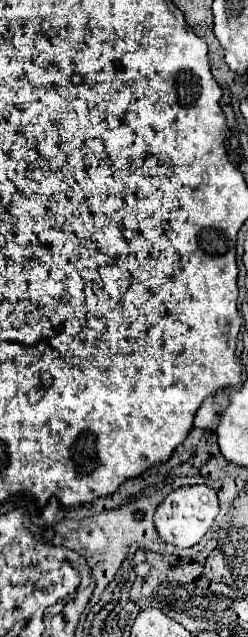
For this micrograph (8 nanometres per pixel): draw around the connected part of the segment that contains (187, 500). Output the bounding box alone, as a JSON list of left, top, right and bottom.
[155,484,219,548]

